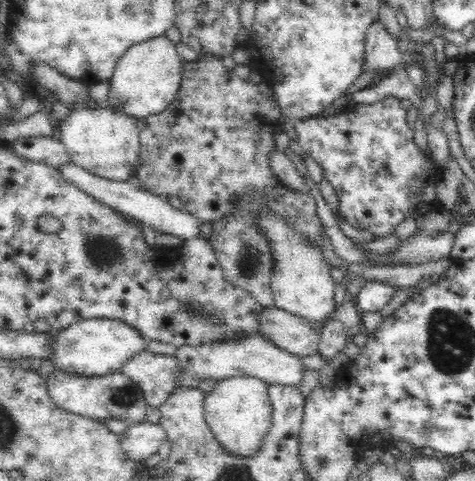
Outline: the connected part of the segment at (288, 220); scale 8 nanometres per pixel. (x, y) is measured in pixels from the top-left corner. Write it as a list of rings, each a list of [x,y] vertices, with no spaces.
[[[268,183],[261,191],[256,187],[248,187],[248,195],[234,195],[229,204],[231,212],[224,212],[211,224],[210,242],[217,254],[219,272],[223,280],[234,288],[243,290],[246,295],[256,299],[264,309],[274,307],[274,294],[271,289],[272,274],[276,270],[276,257],[270,245],[268,235],[262,231],[260,216],[275,216],[289,226],[301,240],[307,244],[315,244],[324,250],[324,224],[318,216],[318,206],[310,190],[294,189],[284,183]]]

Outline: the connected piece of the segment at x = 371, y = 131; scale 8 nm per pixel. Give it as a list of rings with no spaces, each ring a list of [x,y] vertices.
[[[390,96],[368,105],[351,103],[334,115],[297,120],[294,126],[302,150],[319,164],[324,179],[333,186],[339,200],[340,216],[356,230],[364,230],[374,238],[384,238],[394,234],[404,220],[418,220],[428,212],[443,208],[436,186],[445,176],[444,168],[434,160],[429,147],[420,150],[416,144],[414,127],[406,120],[406,110],[398,98]]]

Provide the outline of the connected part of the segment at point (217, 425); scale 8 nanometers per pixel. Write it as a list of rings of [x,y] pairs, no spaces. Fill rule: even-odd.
[[[230,376],[216,381],[216,386],[206,394],[202,394],[205,421],[211,428],[211,432],[220,442],[224,450],[235,456],[250,456],[254,450],[258,450],[260,440],[270,430],[273,406],[268,394],[269,385],[260,378],[254,376]]]

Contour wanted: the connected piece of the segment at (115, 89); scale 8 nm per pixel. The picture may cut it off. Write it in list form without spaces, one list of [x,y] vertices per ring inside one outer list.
[[[166,35],[130,46],[116,61],[113,75],[108,80],[109,93],[105,105],[135,119],[162,112],[171,105],[179,89],[181,62],[175,44]]]

